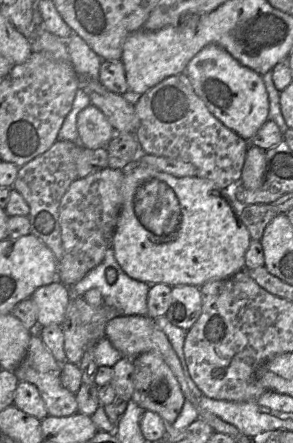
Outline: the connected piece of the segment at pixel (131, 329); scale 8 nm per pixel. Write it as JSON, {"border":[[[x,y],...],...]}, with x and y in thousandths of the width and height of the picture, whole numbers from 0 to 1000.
{"border":[[[505,711],[399,713],[365,729],[362,761],[423,808],[454,813],[495,795],[543,797],[604,853],[635,901],[652,896],[614,813],[522,718]]]}

